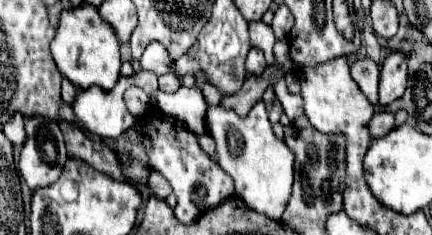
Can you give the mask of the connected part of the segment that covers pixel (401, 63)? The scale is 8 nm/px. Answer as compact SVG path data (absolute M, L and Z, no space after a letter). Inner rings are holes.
M393 51L381 65L379 77L379 103L389 105L403 95L407 87L407 55Z

